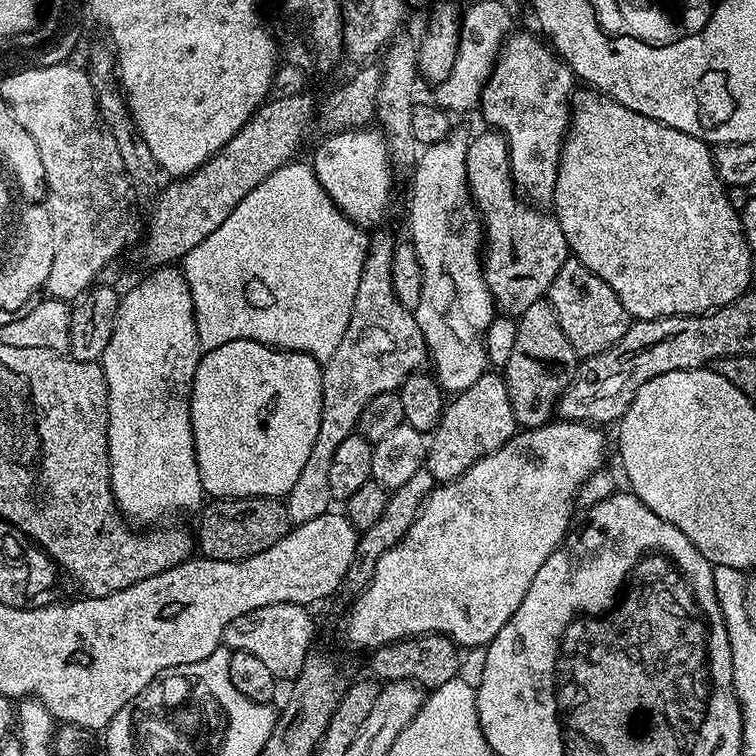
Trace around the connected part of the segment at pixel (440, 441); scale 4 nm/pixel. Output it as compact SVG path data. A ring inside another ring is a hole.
M496 370L484 372L482 378L474 382L474 386L466 386L466 390L455 393L447 401L444 412L440 415L440 425L431 433L426 444L428 472L436 482L456 480L466 474L474 462L486 454L494 454L494 450L503 446L517 431L518 425L503 375Z

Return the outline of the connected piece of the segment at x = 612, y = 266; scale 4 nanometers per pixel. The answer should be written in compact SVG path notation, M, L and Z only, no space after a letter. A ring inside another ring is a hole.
M580 86L573 91L572 121L568 123L568 135L564 137L558 178L550 204L554 209L556 221L562 226L562 234L566 234L569 253L583 262L594 274L598 274L598 278L602 278L602 282L606 282L610 290L614 290L614 294L618 294L629 317L636 320L657 320L663 316L703 316L705 312L735 304L749 291L754 252L742 234L739 212L734 210L734 206L730 206L726 185L716 173L712 153L713 149L704 141L690 134L682 134L682 130L674 130L674 126L666 126L654 118L646 118L646 114L638 114L622 106L617 100L611 100L595 88Z

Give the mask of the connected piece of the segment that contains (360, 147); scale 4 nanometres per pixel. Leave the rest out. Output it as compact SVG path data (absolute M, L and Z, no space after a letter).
M365 126L349 128L346 132L333 132L325 137L317 146L316 153L310 157L318 182L328 197L361 228L372 230L383 225L380 223L392 202L391 170L394 168L388 155L385 133L375 127Z

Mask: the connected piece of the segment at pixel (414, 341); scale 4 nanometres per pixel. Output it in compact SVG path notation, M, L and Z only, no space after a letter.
M384 230L373 231L368 240L368 253L362 266L362 278L358 282L358 294L354 294L350 326L346 326L346 334L342 334L338 350L334 350L334 354L322 368L322 422L318 426L318 438L314 438L310 458L306 458L306 466L302 466L298 482L294 482L286 497L288 518L293 525L310 522L310 518L318 518L333 507L334 501L330 494L330 461L338 451L338 446L342 446L342 442L346 442L346 438L356 432L356 423L366 402L370 402L370 398L378 398L378 394L383 392L397 391L407 376L421 371L430 360L430 353L416 321L415 311L402 306L402 302L398 302L394 294L392 252L396 249L397 241L392 240L390 233L380 231Z

